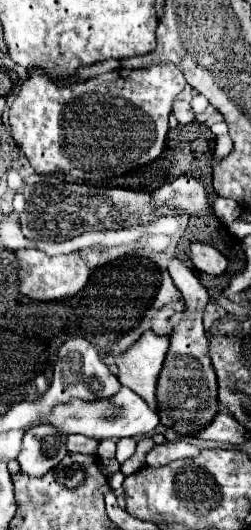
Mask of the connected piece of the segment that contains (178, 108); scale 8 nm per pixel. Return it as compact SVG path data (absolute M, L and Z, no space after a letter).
M175 100L175 104L173 104L173 114L177 116L179 124L191 124L191 122L195 120L195 112L191 110L191 104L189 104L189 102Z

